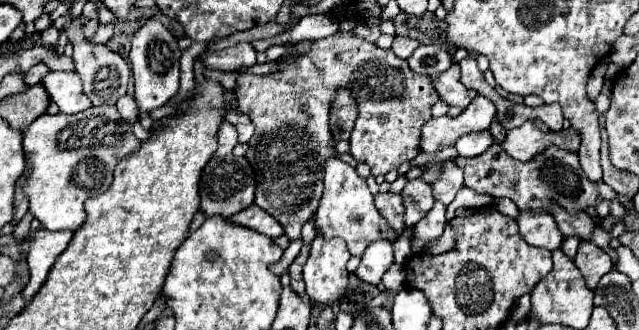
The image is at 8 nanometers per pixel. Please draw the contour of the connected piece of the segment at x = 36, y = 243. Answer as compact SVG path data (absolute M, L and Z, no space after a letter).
M40 228L30 236L30 250L28 250L28 266L30 266L30 282L22 290L22 300L30 302L34 294L44 284L54 260L58 254L68 246L72 232L50 232Z

